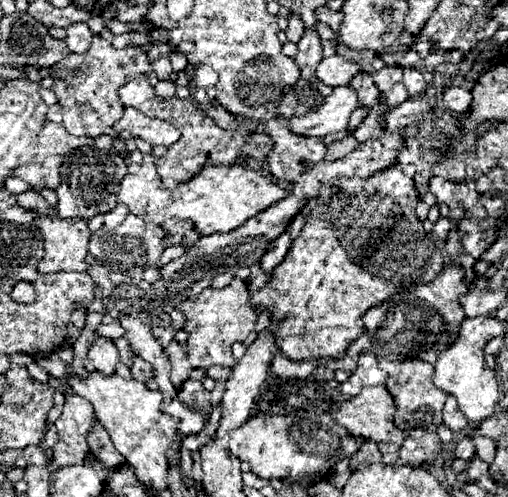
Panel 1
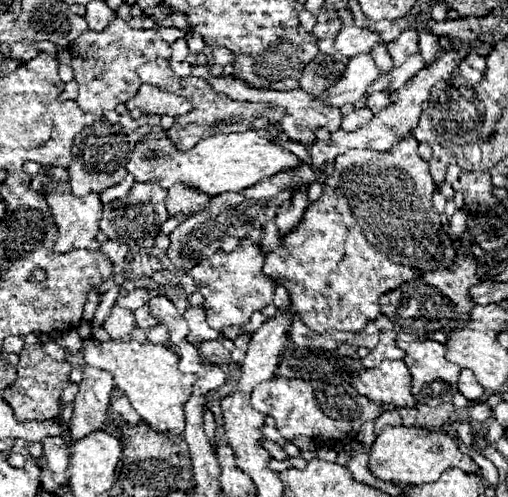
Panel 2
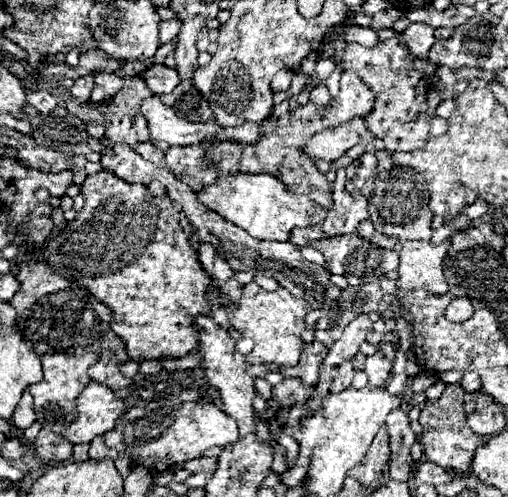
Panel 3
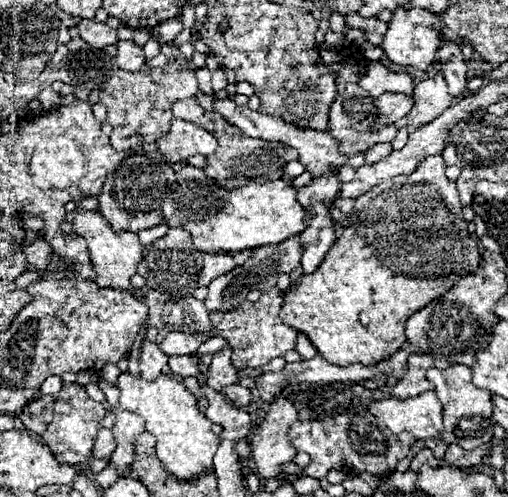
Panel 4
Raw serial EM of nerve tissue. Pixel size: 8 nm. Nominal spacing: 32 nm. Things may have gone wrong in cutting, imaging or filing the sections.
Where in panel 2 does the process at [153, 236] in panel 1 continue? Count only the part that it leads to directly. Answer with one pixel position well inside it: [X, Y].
[135, 218]

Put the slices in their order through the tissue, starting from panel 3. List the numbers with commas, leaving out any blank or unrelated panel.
3, 1, 2, 4

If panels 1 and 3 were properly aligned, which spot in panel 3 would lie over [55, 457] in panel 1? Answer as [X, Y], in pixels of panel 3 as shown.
[413, 473]

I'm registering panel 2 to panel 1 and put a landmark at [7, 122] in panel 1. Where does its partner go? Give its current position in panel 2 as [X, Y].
[24, 101]

